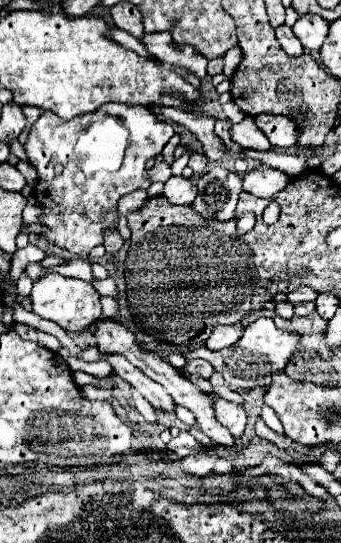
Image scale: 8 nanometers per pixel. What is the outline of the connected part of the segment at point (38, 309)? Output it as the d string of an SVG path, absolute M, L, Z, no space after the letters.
M48 274L34 282L32 288L32 310L40 318L52 320L58 326L62 326L66 332L84 332L90 328L94 322L100 320L102 310L100 310L100 296L96 290L90 286L90 282L78 280L78 278L66 278L60 274Z

